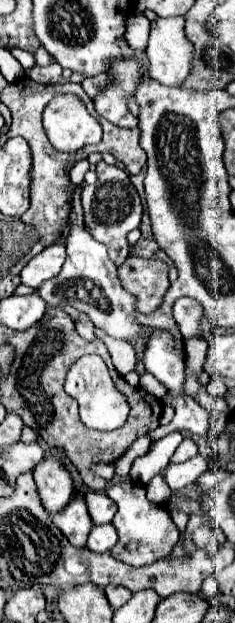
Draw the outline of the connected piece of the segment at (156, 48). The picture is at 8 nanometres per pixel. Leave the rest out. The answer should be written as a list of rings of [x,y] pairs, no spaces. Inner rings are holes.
[[[156,18],[150,22],[150,40],[146,48],[148,74],[166,86],[180,86],[192,70],[192,44],[184,38],[184,18]]]

